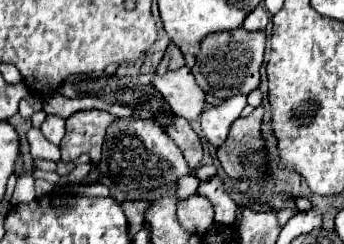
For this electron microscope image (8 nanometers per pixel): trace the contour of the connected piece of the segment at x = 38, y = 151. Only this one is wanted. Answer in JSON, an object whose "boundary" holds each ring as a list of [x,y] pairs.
{"boundary":[[[31,128],[27,132],[27,140],[31,144],[31,156],[33,158],[45,158],[45,160],[57,160],[59,158],[59,146],[51,144],[39,128]]]}

